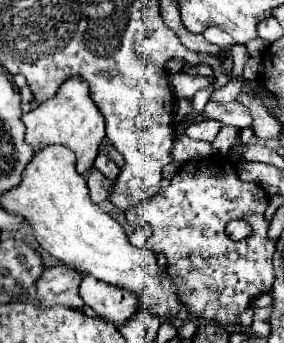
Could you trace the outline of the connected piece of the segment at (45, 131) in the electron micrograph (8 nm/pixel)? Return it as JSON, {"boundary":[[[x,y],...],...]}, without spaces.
{"boundary":[[[69,78],[67,82],[63,82],[53,98],[23,114],[21,120],[25,124],[25,140],[35,152],[43,146],[63,144],[77,154],[79,174],[85,174],[93,166],[99,152],[99,144],[105,138],[105,120],[99,114],[95,102],[91,100],[89,84],[83,78]]]}

